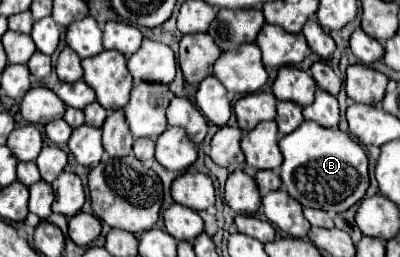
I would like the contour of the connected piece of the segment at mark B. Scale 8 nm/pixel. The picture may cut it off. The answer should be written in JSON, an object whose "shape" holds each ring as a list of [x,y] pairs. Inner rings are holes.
{"shape":[[[305,121],[293,133],[279,139],[279,149],[285,157],[281,181],[287,193],[303,207],[321,209],[331,215],[343,213],[361,201],[369,189],[367,155],[363,147],[337,127],[325,129],[315,121]]]}

